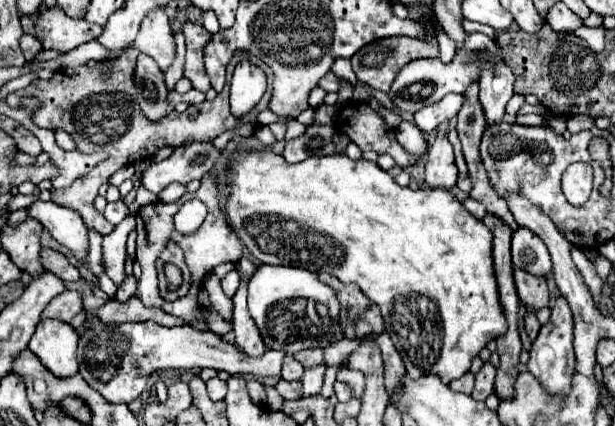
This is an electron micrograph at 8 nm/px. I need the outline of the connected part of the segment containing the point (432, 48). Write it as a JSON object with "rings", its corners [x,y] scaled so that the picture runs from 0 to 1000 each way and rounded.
{"rings":[[[636,85],[626,94],[610,94],[607,103],[597,103],[593,113],[587,113],[584,122],[574,127],[571,150],[574,150],[574,169],[580,178],[580,188],[600,207],[613,207],[620,216],[633,216],[646,169],[678,141],[678,136],[711,136],[714,122],[714,103],[711,94],[675,94],[675,89],[662,89],[662,85]]]}

